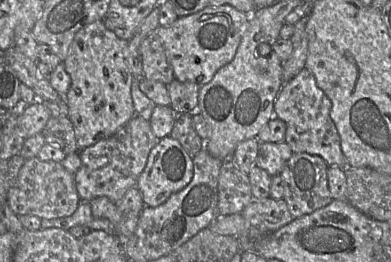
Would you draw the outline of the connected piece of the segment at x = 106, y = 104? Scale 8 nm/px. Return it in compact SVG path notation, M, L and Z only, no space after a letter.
M103 20L85 25L74 36L68 55L62 63L71 78L66 103L68 117L73 123L79 150L114 135L136 115L131 95L134 76L127 61L127 50L128 41L120 39L114 32L108 30Z

